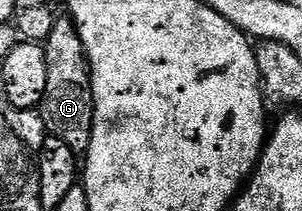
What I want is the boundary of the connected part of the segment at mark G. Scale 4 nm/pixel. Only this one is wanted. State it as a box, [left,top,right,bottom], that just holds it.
[39,17,93,156]

